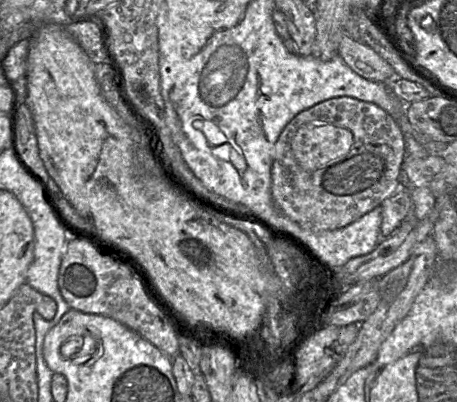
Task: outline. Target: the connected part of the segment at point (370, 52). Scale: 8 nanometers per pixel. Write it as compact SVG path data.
M349 35L342 36L338 55L355 73L368 80L390 83L397 77L393 67L376 51Z

